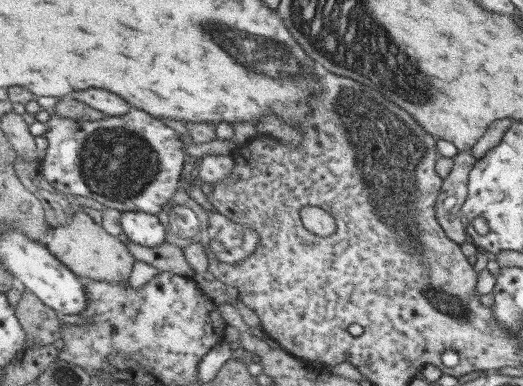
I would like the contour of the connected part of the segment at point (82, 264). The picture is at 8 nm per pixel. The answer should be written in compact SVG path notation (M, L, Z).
M88 210L77 212L66 224L56 227L47 241L50 251L78 276L107 282L127 282L134 272L136 256L115 235L104 229L99 217Z

